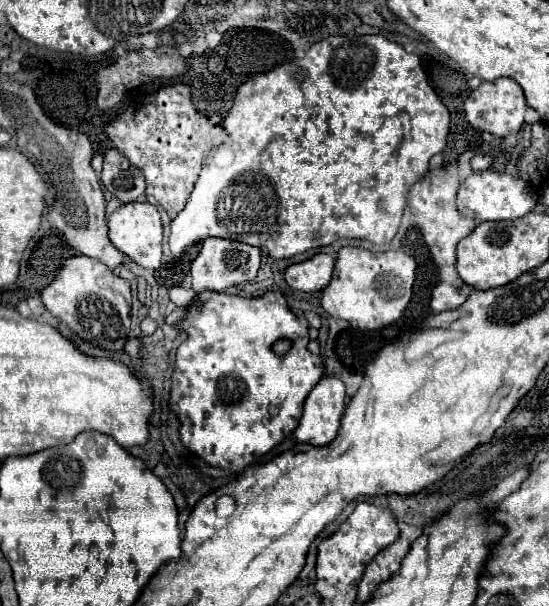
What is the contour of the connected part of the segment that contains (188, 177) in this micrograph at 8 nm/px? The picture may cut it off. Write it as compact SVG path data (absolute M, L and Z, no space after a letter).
M176 83L148 95L140 103L133 102L126 111L106 127L114 147L120 149L132 165L140 167L146 177L146 195L162 205L174 217L188 201L204 157L218 147L226 133L200 115L190 101L190 87Z

